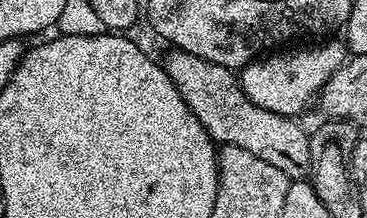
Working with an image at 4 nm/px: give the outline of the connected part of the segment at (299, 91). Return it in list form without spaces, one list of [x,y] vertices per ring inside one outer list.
[[[321,41],[318,47],[301,47],[298,51],[289,51],[293,49],[277,49],[272,53],[266,54],[264,57],[258,57],[252,63],[248,63],[246,67],[240,68],[239,82],[243,93],[255,105],[259,105],[263,109],[267,109],[271,113],[279,113],[280,115],[288,115],[290,117],[300,116],[300,111],[305,111],[309,107],[309,102],[316,100],[321,94],[323,85],[327,85],[327,81],[332,77],[339,68],[345,64],[347,58],[347,47],[344,42],[341,43],[325,43],[329,41]]]

